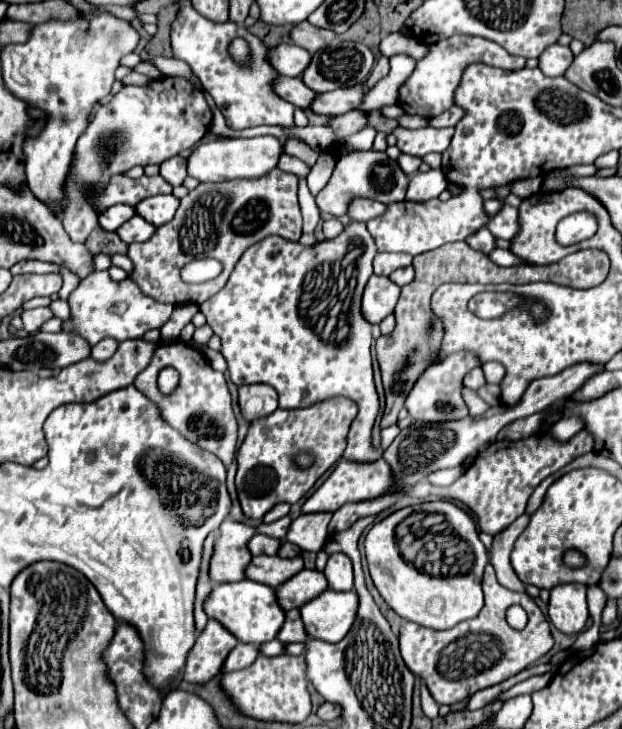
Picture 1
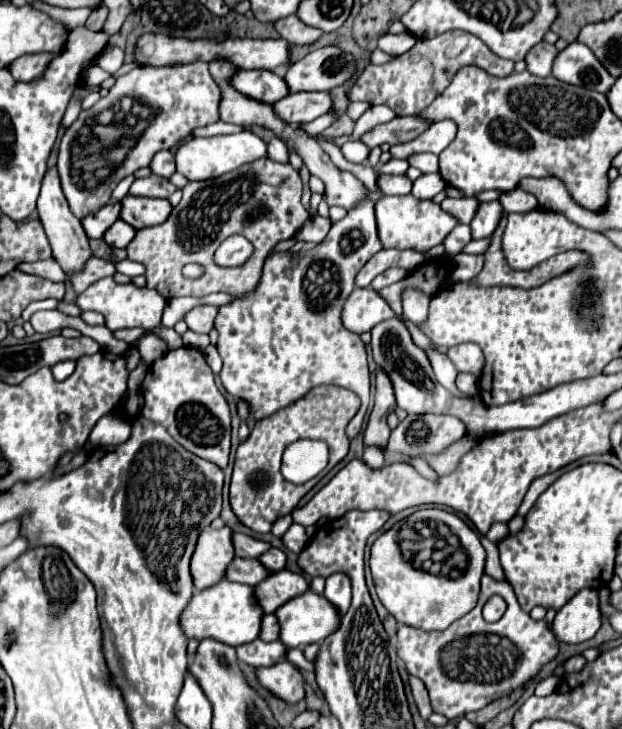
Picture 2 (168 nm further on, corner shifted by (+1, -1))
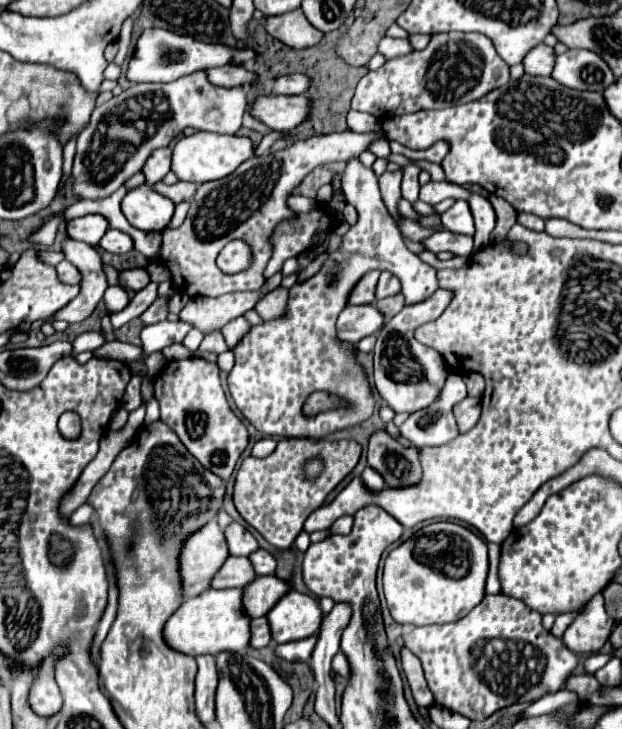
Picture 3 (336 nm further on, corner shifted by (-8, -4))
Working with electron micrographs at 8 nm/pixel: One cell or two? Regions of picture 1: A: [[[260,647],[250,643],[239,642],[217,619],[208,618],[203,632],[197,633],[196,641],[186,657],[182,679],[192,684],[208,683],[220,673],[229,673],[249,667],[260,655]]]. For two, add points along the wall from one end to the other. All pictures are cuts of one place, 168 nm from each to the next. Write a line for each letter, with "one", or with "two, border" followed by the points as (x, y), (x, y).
A: two, border (239, 643), (226, 655), (221, 664), (221, 672)

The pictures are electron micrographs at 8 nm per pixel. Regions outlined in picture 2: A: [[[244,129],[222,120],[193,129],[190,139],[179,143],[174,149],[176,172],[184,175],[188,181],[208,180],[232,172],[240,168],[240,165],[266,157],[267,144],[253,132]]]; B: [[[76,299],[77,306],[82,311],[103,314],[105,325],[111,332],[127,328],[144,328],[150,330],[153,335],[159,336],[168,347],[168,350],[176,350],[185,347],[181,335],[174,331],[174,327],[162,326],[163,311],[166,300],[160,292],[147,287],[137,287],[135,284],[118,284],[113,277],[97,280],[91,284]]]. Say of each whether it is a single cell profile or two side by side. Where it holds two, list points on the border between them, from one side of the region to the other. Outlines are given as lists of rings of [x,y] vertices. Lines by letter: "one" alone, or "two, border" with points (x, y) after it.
A: two, border (244, 130), (222, 135), (192, 136)
B: one

